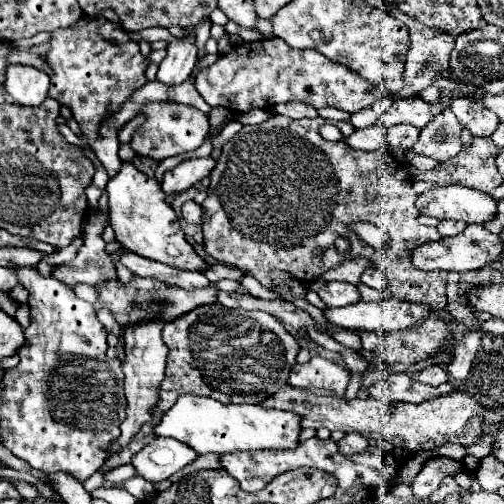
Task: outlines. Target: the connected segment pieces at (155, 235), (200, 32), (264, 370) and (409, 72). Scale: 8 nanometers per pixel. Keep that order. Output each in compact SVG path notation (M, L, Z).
M121 161L117 175L109 177L105 193L109 197L109 227L115 231L115 239L131 253L187 271L203 271L207 267L207 263L185 241L177 215L165 201L157 179L147 177L145 173L135 169L133 163Z
M203 21L203 23L197 25L195 29L197 29L197 39L195 39L195 43L197 43L197 53L199 53L197 59L201 61L201 59L207 55L207 53L205 53L205 43L207 43L207 39L211 37L211 35L209 35L211 23L209 23L209 21Z
M219 303L201 305L199 309L185 313L185 317L179 317L179 321L169 321L163 329L163 341L169 347L169 355L153 423L143 425L141 433L119 451L119 455L105 461L103 467L107 467L107 471L129 463L135 451L155 439L153 425L157 425L159 415L165 413L181 393L197 393L221 403L259 403L287 385L289 371L295 365L295 355L299 351L297 341L277 317L265 311L229 309Z
M392 9L389 13L409 27L411 47L409 47L409 53L407 53L405 75L403 75L405 77L405 89L403 89L401 97L413 97L415 93L423 91L425 87L433 85L439 79L439 73L435 73L435 69L449 69L449 55L455 47L455 37L447 37L447 33L439 33L437 29L427 29L427 25L417 23L413 17L399 9Z

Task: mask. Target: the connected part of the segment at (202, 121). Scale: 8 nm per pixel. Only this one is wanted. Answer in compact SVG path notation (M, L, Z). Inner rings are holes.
M149 103L141 109L147 115L147 121L137 129L137 133L131 139L131 147L137 155L153 157L157 161L165 157L173 157L179 153L195 151L199 145L203 145L207 133L209 133L209 119L201 111L179 105L179 103Z

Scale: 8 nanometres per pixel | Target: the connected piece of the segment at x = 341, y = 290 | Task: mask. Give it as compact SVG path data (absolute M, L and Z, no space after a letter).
M327 283L319 289L319 297L327 307L345 307L361 301L361 295L351 283Z

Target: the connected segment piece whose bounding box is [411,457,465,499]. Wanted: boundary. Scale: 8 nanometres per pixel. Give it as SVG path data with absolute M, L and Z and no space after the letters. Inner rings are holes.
M435 457L423 463L423 469L417 473L417 477L411 483L413 495L417 499L427 499L435 489L439 489L441 479L447 473L457 473L465 465L459 459L449 459L449 457Z

